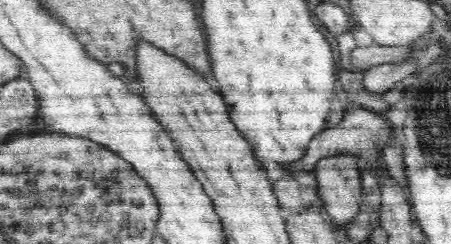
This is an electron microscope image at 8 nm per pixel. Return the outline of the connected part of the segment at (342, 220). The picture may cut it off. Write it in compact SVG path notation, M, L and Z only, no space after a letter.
M354 154L328 156L316 163L313 169L317 179L317 199L320 199L324 214L332 224L346 224L360 211L362 199L361 171L358 157Z

